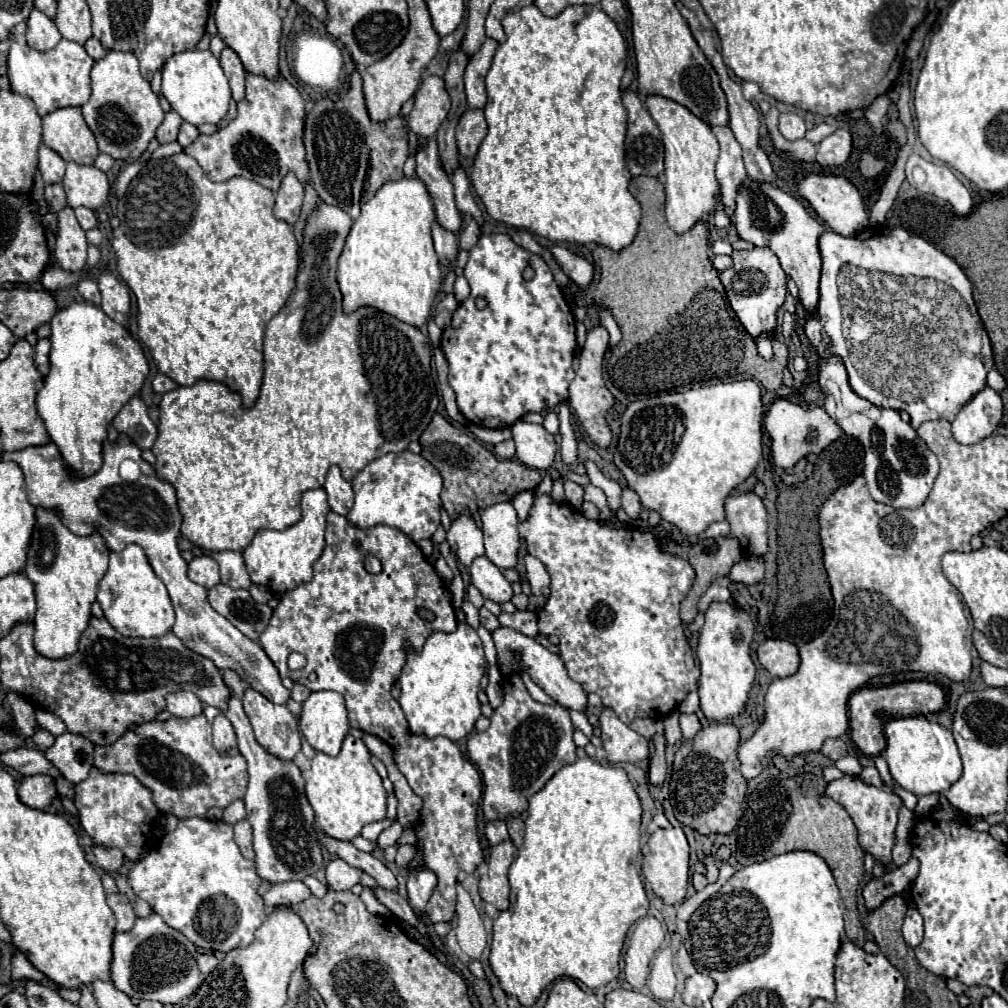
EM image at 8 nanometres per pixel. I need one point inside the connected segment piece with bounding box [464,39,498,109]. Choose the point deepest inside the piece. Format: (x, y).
(480, 62)

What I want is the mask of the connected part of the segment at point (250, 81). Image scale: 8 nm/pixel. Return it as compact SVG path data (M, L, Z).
M246 75L246 97L238 103L238 117L214 135L200 135L184 149L194 157L212 181L232 177L252 179L270 191L278 191L284 175L292 171L300 183L308 181L308 163L302 143L304 99L286 79L268 81L260 75Z

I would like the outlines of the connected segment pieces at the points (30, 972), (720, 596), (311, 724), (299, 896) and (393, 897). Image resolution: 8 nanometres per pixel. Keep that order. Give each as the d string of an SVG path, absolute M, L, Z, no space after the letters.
M16 951L14 959L12 959L12 979L18 980L20 977L24 977L24 979L32 979L32 981L44 981L48 987L58 989L58 985L54 985L52 981L48 981L40 971L36 971L36 969L30 965L30 961L26 959L24 953Z
M712 583L712 585L706 589L706 593L700 597L698 611L700 611L700 613L706 613L706 609L708 609L708 605L710 605L712 601L730 601L730 603L734 603L734 599L732 599L732 595L730 595L730 589L728 589L726 585L720 585L720 583Z
M318 691L302 703L300 731L316 751L336 757L348 729L348 711L340 693Z
M302 881L276 883L264 895L264 907L266 907L266 911L272 911L280 903L302 903L310 895L312 895L310 889Z
M374 887L372 891L376 893L376 899L380 903L384 903L398 919L402 919L402 921L406 921L406 923L410 923L414 927L420 923L420 919L414 915L408 901L404 897L400 897L396 891L384 891L384 887Z

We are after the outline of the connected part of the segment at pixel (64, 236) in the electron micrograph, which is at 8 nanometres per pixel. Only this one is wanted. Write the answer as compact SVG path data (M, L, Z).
M70 207L62 209L58 215L58 235L56 235L56 259L64 271L82 271L86 263L86 237L78 225L74 211Z

